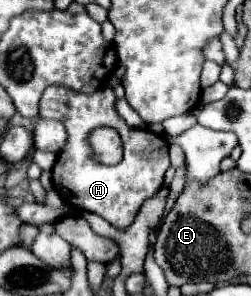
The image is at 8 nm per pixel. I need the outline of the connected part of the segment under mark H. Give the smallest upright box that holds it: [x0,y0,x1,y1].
[40,86,170,230]

